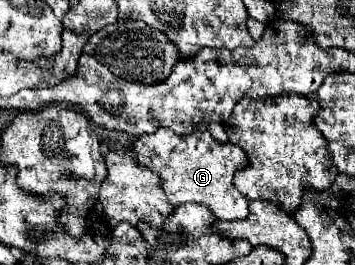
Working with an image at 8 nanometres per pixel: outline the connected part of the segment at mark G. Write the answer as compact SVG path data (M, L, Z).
M157 130L155 134L141 134L133 148L137 164L155 172L161 178L171 206L185 202L197 202L207 206L217 220L241 220L247 218L247 198L233 186L235 170L247 166L245 152L235 144L221 144L211 138L209 132L195 132L189 136L171 134L171 130Z

